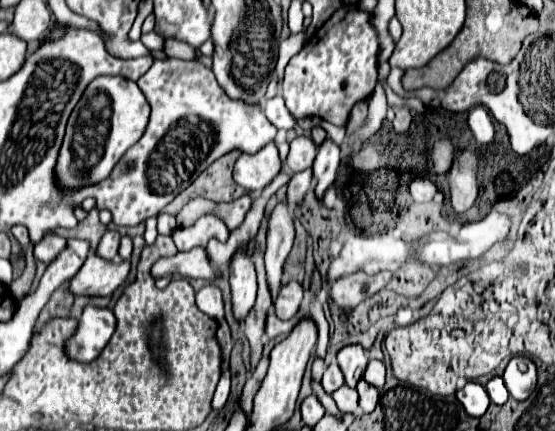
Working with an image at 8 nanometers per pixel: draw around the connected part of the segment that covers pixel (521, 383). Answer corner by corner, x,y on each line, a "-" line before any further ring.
515,356
507,364
503,380
511,398
527,400
529,394
537,388
537,366
527,356

